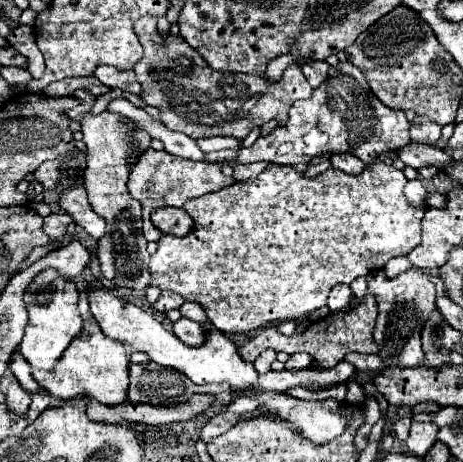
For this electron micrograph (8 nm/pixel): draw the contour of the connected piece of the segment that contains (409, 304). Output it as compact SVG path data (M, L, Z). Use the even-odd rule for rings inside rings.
M409 268L395 278L387 278L383 270L371 272L367 276L369 292L375 296L379 306L377 324L373 330L373 340L379 346L379 356L385 368L419 368L423 366L421 350L421 330L429 318L429 312L435 308L435 284L419 268Z

